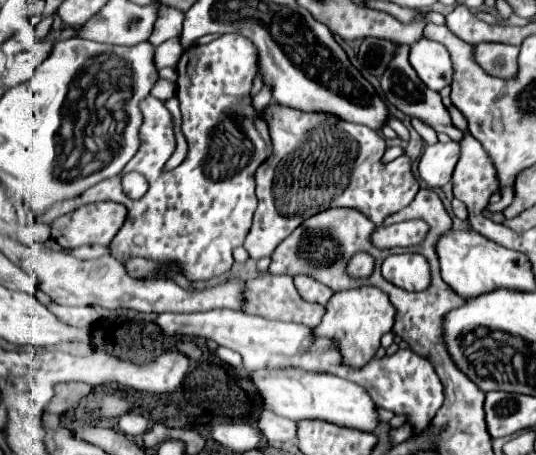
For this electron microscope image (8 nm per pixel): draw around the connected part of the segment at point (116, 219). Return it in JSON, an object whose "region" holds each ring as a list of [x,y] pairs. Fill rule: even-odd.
{"region":[[[102,201],[78,207],[66,213],[50,225],[50,239],[64,249],[76,249],[82,245],[108,245],[120,231],[128,215],[122,203]]]}

